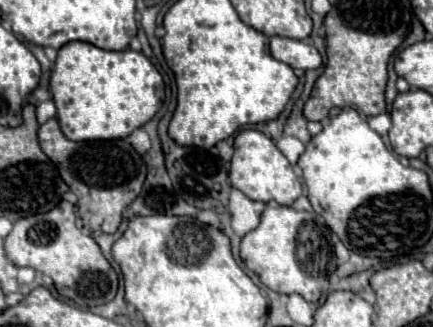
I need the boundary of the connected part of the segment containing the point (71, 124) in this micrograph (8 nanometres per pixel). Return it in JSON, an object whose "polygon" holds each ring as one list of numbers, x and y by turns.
{"polygon":[[72,41,58,51,50,91,58,107,62,133,70,141,124,139,158,113,164,81,144,53,132,49,104,51,92,43]]}

